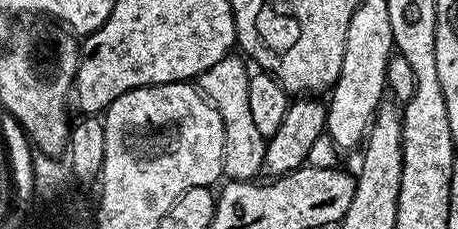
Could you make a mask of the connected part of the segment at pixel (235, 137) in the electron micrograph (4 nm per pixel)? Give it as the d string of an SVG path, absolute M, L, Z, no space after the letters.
M230 54L219 62L215 62L215 66L211 66L211 70L202 72L199 77L200 91L217 109L219 118L223 118L225 127L224 175L229 180L252 180L260 177L265 167L267 140L266 137L259 134L255 121L251 118L251 105L247 103L247 86L251 72L250 69L245 69L244 63L246 64L246 61L240 55Z

